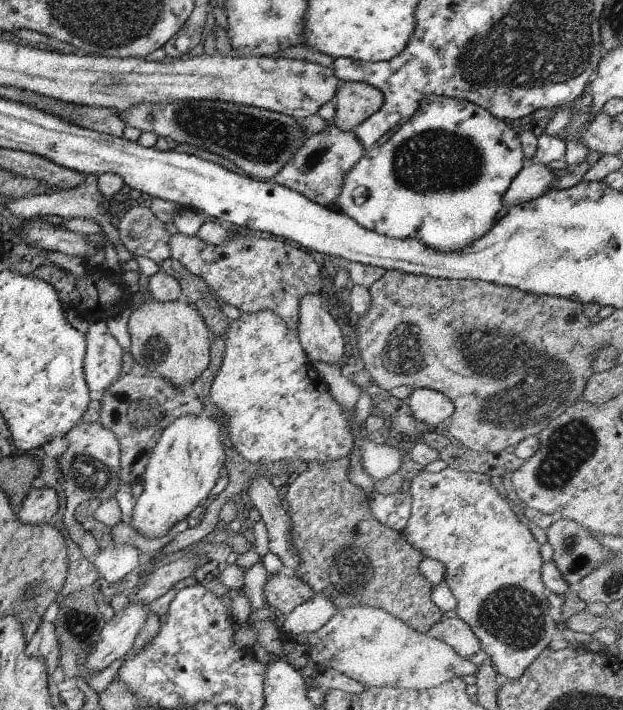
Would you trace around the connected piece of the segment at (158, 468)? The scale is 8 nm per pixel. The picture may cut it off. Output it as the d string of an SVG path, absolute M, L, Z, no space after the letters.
M186 415L163 430L151 450L143 474L143 492L132 510L130 524L138 534L146 538L166 536L174 524L184 518L190 520L194 508L210 498L225 461L220 427L218 421L208 415Z

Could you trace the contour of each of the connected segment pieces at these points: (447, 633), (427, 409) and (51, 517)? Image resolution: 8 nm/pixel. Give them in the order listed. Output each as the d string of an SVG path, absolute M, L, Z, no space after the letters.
M460 617L444 618L434 622L427 635L449 644L453 651L464 658L474 656L481 649L480 639Z
M414 388L406 400L414 418L426 426L442 424L455 411L453 400L434 388Z
M47 486L40 489L32 488L17 509L17 517L29 525L50 525L56 519L56 513L60 508L58 494Z

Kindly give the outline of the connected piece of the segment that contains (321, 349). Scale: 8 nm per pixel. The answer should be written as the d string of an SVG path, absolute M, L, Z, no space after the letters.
M322 288L300 299L299 339L310 362L338 363L344 352L343 332L330 311L322 304Z

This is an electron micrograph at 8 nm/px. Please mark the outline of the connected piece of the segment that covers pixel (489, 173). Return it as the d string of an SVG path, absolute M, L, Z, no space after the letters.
M428 95L419 102L414 116L408 122L402 124L400 129L395 134L392 134L390 140L382 144L382 146L374 146L368 149L367 153L345 175L341 193L337 195L337 200L332 204L332 208L356 220L365 229L399 239L418 239L424 245L444 252L457 251L465 246L470 246L470 244L483 237L496 224L498 220L496 215L503 207L503 196L510 188L514 177L517 176L520 169L526 164L527 161L522 150L519 133L514 131L511 125L508 126L506 121L499 119L488 109L475 105L469 100Z

